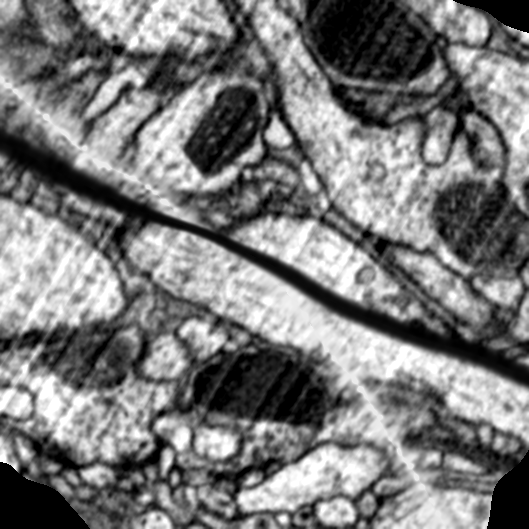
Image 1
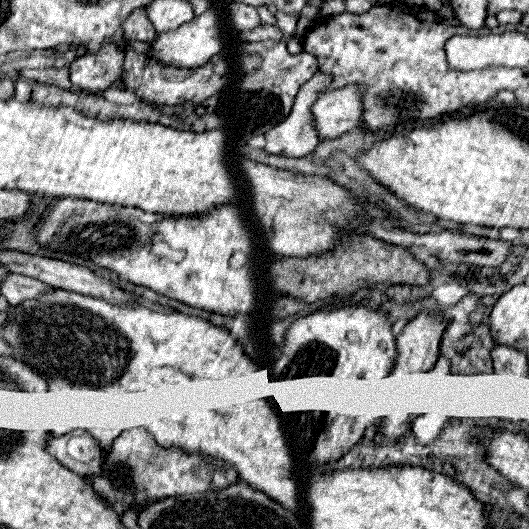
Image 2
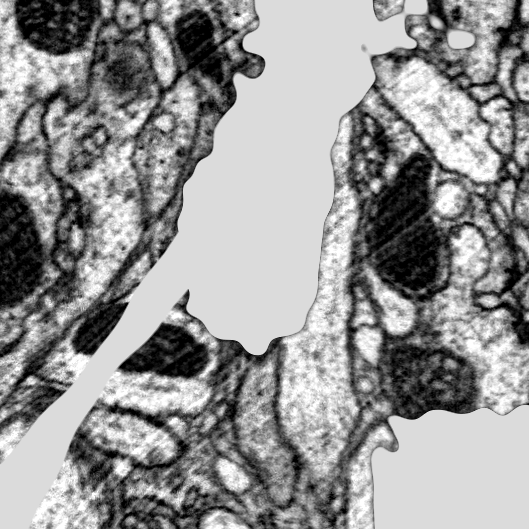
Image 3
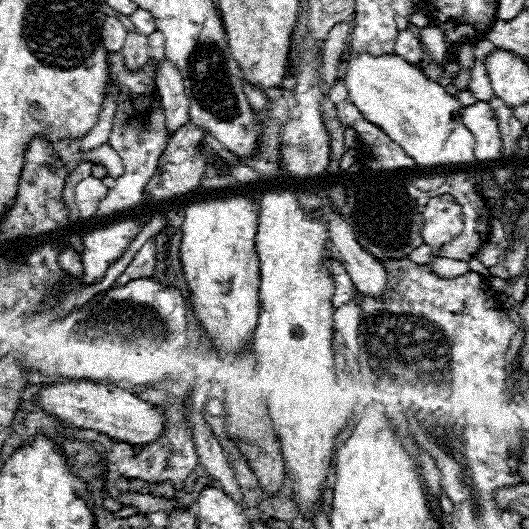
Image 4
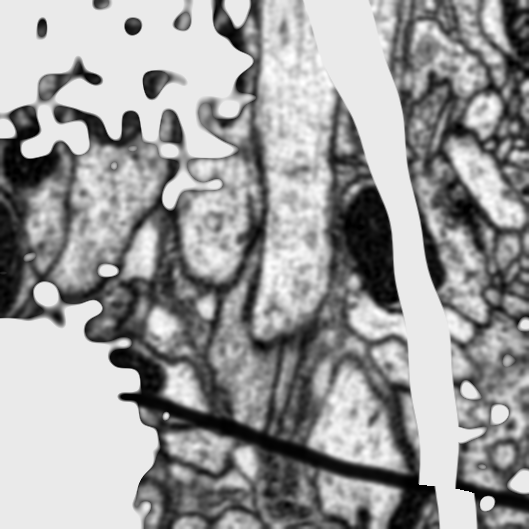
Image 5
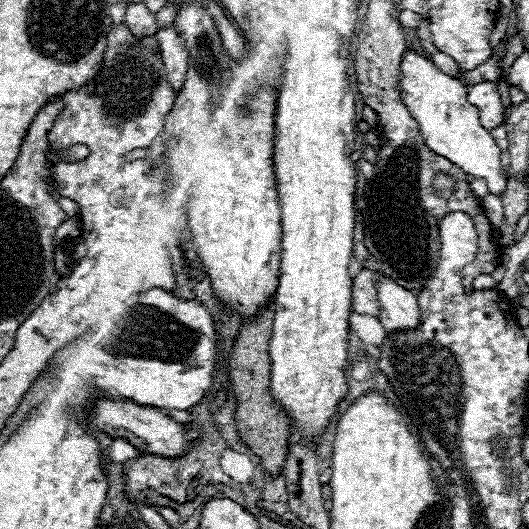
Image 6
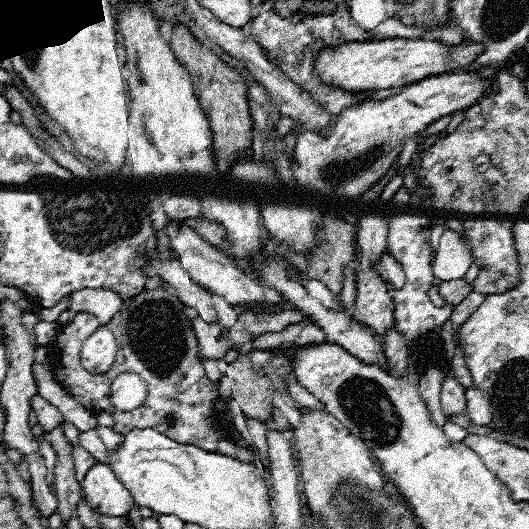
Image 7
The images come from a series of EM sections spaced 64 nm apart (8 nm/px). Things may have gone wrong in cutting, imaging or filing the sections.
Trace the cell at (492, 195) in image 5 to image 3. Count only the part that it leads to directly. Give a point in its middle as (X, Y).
(447, 118)

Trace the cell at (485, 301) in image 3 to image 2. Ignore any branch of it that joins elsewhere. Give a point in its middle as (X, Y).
(287, 22)

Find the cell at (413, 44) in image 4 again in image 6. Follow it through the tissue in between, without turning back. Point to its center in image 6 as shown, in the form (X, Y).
(408, 18)

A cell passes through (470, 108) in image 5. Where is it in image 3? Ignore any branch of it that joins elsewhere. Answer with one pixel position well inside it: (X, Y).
(497, 111)

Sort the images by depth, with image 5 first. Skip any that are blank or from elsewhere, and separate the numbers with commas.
5, 2, 1, 6, 3, 4, 7

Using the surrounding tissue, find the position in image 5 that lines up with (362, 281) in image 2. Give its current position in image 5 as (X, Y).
(229, 408)

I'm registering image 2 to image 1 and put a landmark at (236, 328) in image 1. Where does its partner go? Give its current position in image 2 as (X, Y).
(256, 160)

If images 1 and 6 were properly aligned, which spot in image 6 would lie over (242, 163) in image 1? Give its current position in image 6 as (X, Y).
(175, 310)

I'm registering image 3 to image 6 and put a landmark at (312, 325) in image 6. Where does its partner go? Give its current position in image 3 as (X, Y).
(314, 338)

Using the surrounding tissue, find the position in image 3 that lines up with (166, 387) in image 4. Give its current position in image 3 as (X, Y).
(173, 411)

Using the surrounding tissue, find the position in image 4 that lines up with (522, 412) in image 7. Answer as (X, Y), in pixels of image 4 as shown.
(69, 18)

